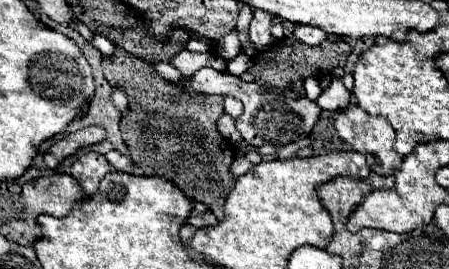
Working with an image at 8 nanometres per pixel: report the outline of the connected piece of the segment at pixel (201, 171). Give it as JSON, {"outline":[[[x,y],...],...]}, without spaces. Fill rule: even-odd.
{"outline":[[[114,47],[110,57],[102,57],[102,69],[106,81],[112,87],[124,89],[128,97],[128,111],[120,117],[120,131],[132,161],[144,175],[172,181],[190,199],[204,203],[222,219],[224,201],[236,181],[228,169],[236,157],[234,145],[224,145],[226,139],[216,129],[216,121],[222,115],[222,99],[212,99],[212,95],[182,95],[182,91],[160,91],[158,83],[162,79],[158,79],[152,65],[138,63],[138,59],[122,47]]]}

